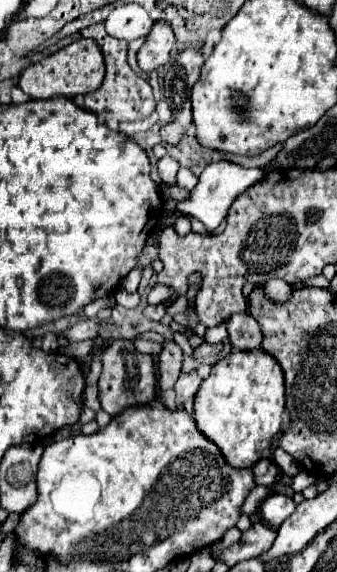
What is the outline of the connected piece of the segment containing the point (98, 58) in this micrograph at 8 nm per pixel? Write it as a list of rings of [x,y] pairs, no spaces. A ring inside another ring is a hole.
[[[82,38],[66,48],[60,48],[56,54],[28,66],[18,78],[18,88],[34,100],[44,100],[52,96],[74,98],[78,94],[96,92],[102,86],[102,80],[104,80],[102,52],[98,52],[98,44],[94,44],[94,40]]]

